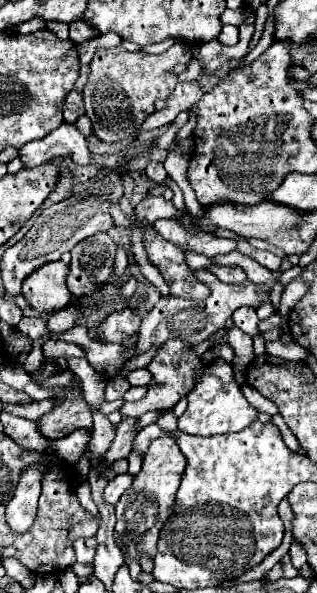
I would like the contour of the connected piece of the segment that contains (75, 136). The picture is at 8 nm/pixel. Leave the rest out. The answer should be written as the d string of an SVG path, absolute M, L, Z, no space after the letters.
M63 122L57 130L49 132L49 136L29 142L25 144L25 148L19 148L19 158L25 168L33 168L67 154L71 154L75 164L91 164L91 154L87 150L85 136L77 130L75 124L69 122Z

